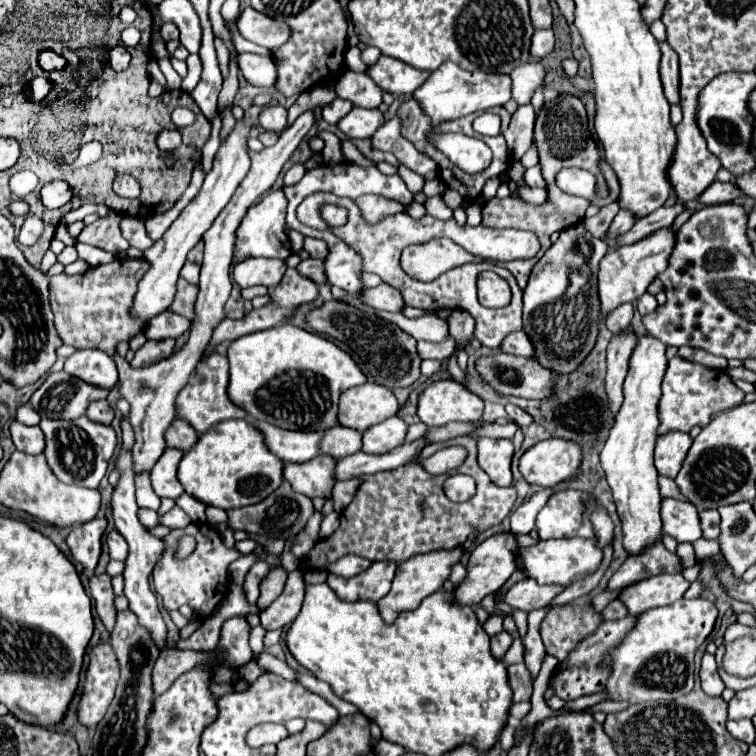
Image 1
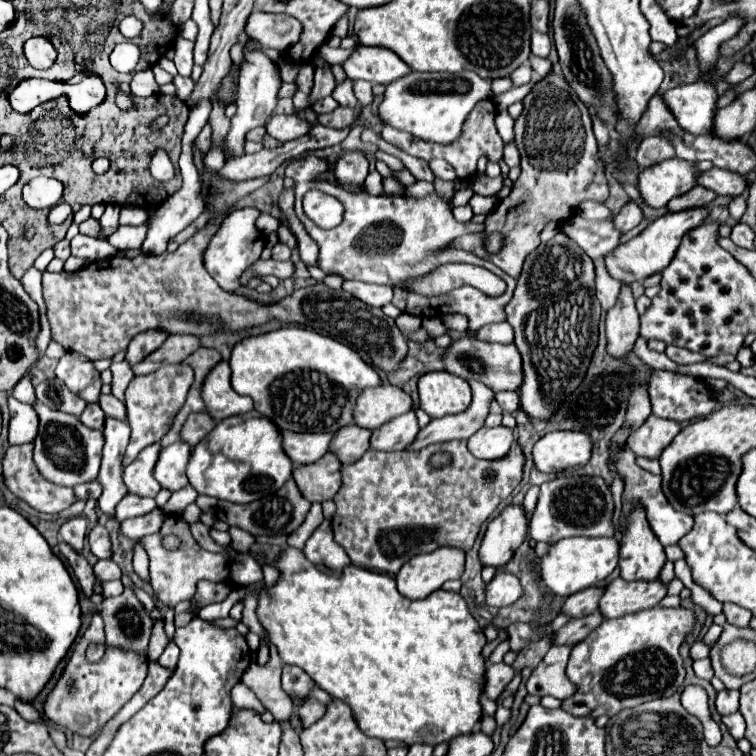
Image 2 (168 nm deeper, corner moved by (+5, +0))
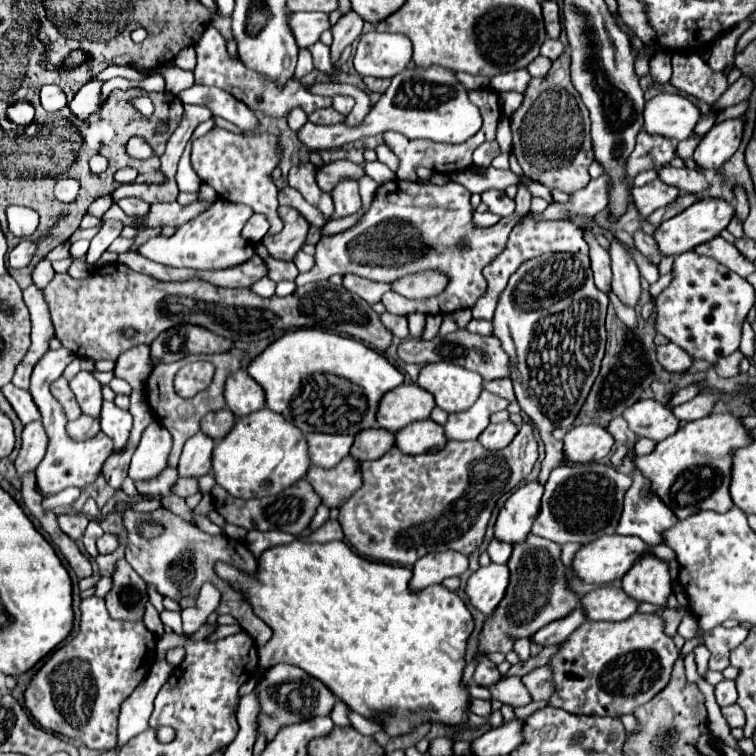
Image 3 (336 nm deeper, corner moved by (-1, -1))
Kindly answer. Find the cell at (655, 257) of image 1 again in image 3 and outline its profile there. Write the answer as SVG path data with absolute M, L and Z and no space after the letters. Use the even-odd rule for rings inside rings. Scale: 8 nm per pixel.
M702 197L700 201L696 201L694 205L690 205L682 213L678 213L676 217L664 221L656 229L654 239L656 239L662 255L680 255L680 253L686 253L686 251L694 249L700 243L706 243L706 241L718 237L728 227L728 223L732 221L734 213L736 211L734 211L734 207L728 201L714 199L714 197Z

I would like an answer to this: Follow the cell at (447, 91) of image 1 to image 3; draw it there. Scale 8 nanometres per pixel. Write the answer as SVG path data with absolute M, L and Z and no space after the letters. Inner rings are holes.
M430 67L430 69L414 69L414 71L402 71L392 79L392 85L386 89L386 93L380 97L380 101L372 107L372 111L364 117L364 121L356 127L350 127L346 123L336 125L314 125L306 123L298 137L304 145L308 145L314 151L322 149L336 149L346 143L372 137L384 131L398 131L410 139L432 139L440 143L462 143L468 137L476 135L482 127L480 111L474 103L468 99L468 91L460 81L454 77L454 71L442 69L442 67Z

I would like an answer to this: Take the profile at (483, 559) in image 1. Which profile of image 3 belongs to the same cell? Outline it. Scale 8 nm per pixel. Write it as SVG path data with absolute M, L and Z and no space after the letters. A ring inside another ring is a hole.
M538 479L518 487L502 505L496 521L496 537L508 543L522 541L534 523L540 509L544 485Z

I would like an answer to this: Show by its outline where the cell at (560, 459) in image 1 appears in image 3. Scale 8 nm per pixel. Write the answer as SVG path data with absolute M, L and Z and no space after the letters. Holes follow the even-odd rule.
M578 425L564 437L564 451L570 463L590 463L604 459L614 445L614 437L600 425Z

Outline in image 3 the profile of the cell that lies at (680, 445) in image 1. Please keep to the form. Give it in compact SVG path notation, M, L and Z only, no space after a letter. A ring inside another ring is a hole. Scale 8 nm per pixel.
M656 399L636 401L622 413L622 417L638 437L650 437L656 443L668 435L674 435L680 427L680 421L674 417L674 413Z

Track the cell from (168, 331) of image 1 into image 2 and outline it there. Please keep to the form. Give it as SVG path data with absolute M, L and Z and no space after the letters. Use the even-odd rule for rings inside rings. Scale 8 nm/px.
M160 328L140 332L136 338L132 338L132 342L130 342L128 350L126 350L126 360L130 364L136 364L136 360L142 360L150 352L154 352L166 338L168 338L168 332L160 330Z

